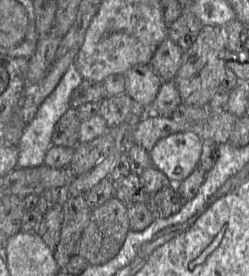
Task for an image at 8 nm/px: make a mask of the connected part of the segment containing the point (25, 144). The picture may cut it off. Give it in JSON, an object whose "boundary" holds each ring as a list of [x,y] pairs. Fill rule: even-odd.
{"boundary":[[[73,62],[67,68],[55,89],[45,98],[39,106],[35,117],[26,126],[18,145],[18,167],[30,168],[44,165],[47,151],[52,145],[52,135],[59,119],[71,107],[70,98],[72,92],[82,83],[84,78],[81,76],[75,63]]]}

